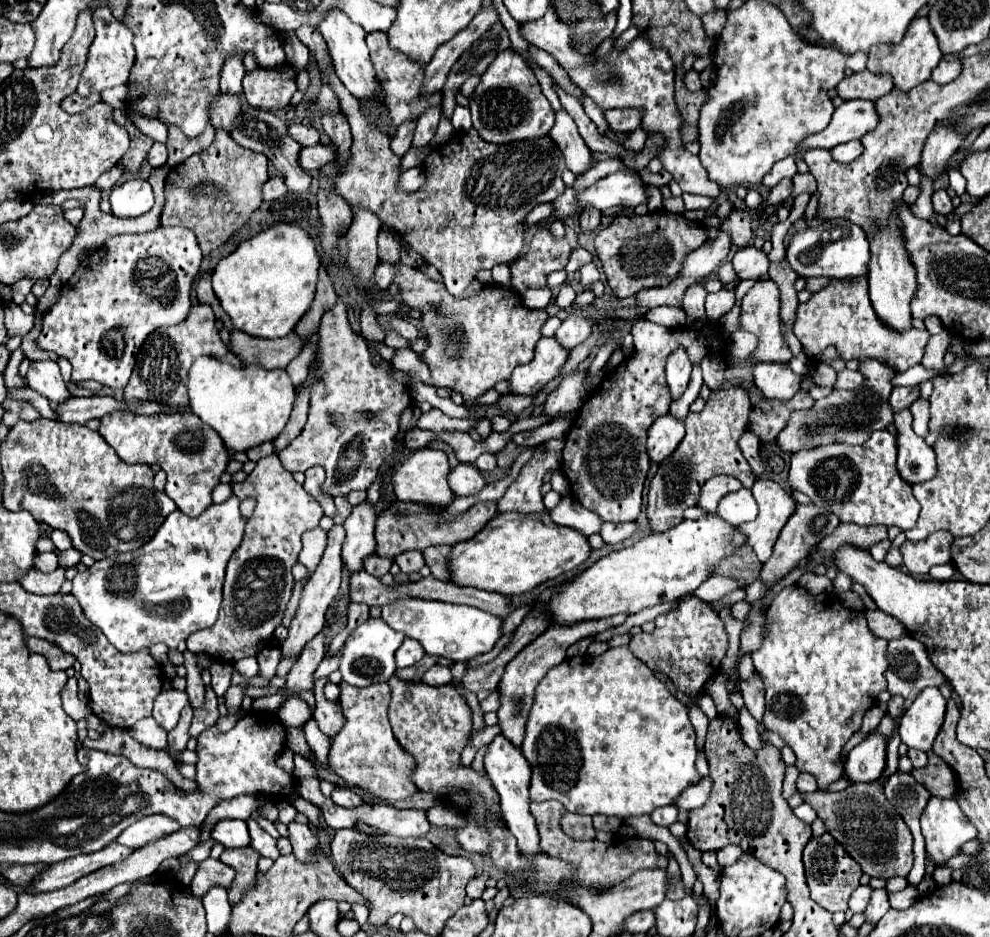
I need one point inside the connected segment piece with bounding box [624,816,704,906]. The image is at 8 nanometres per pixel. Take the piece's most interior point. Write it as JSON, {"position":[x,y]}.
{"position":[644,827]}

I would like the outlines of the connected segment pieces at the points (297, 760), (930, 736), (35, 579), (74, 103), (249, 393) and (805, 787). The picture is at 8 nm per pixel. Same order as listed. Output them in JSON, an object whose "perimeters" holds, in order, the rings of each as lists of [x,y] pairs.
{"perimeters":[[[[295,754],[294,756],[294,776],[297,780],[301,780],[305,777],[314,777],[321,781],[318,776],[317,769],[307,758],[300,756],[299,754]]],[[[924,688],[900,718],[900,738],[910,748],[928,752],[940,732],[946,714],[946,698],[938,688]]],[[[32,568],[32,570],[26,570],[24,574],[20,574],[18,582],[28,590],[28,592],[34,592],[34,594],[54,594],[60,590],[62,582],[66,580],[64,578],[64,568],[56,568],[54,572],[40,572],[38,568]]],[[[74,92],[74,94],[70,94],[70,96],[62,102],[62,108],[64,108],[68,114],[78,114],[78,112],[90,108],[90,106],[96,104],[96,102],[100,102],[100,94],[90,94],[90,96],[82,98],[80,94]]],[[[200,356],[192,364],[190,374],[188,374],[188,392],[190,392],[192,412],[202,422],[212,426],[220,434],[220,438],[224,440],[228,450],[232,450],[232,452],[246,452],[248,448],[274,440],[284,430],[288,416],[292,412],[292,402],[296,400],[296,392],[294,392],[294,386],[290,382],[290,376],[286,370],[282,370],[282,368],[266,370],[256,364],[234,368],[228,362],[222,362],[212,356]]],[[[800,774],[798,776],[798,792],[814,792],[814,790],[818,790],[816,778],[812,778],[812,774]]]]}

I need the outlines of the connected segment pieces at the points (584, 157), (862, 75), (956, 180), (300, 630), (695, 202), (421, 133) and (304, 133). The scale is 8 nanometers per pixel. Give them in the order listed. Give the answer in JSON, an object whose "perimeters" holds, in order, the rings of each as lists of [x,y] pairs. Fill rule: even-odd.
{"perimeters":[[[[564,108],[556,112],[556,122],[550,130],[550,136],[560,146],[568,168],[574,174],[582,174],[592,160],[592,152],[584,144],[582,136],[578,134],[578,126],[576,126],[574,118]]],[[[862,70],[862,72],[854,72],[852,76],[846,76],[836,90],[838,90],[838,96],[844,100],[852,100],[852,98],[876,100],[888,94],[892,88],[894,88],[894,82],[886,74],[878,76],[878,74],[872,74],[870,70]]],[[[950,170],[948,177],[949,187],[952,188],[958,196],[963,195],[966,192],[966,180],[962,174],[960,174],[959,170]]],[[[334,526],[330,532],[328,532],[328,546],[324,550],[324,556],[316,568],[316,572],[310,576],[308,584],[304,586],[302,590],[302,598],[300,598],[300,604],[298,604],[298,610],[296,610],[296,616],[292,618],[292,624],[288,628],[288,638],[282,642],[282,654],[286,658],[294,658],[302,652],[302,648],[306,646],[306,642],[310,642],[324,626],[326,622],[326,610],[330,606],[330,602],[334,600],[334,596],[338,594],[338,588],[340,588],[340,582],[342,582],[342,542],[344,542],[344,526]]],[[[682,194],[684,198],[684,204],[686,204],[686,210],[698,210],[698,208],[704,208],[708,210],[712,206],[712,198],[708,196],[692,196],[692,194]]],[[[434,106],[434,108],[426,110],[426,114],[422,114],[418,118],[414,140],[412,140],[412,148],[422,150],[422,148],[426,148],[430,144],[430,140],[434,138],[434,132],[436,132],[436,126],[438,126],[438,120],[440,120],[440,114],[442,114],[442,108],[440,106]]],[[[292,124],[288,128],[288,134],[292,138],[296,138],[296,142],[300,142],[300,146],[316,146],[320,142],[320,134],[316,128],[308,128],[308,126],[302,126],[302,124]]]]}

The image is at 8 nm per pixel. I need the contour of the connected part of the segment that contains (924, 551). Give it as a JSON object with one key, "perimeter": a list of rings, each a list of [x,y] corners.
{"perimeter":[[[934,532],[926,540],[906,540],[900,546],[900,552],[904,556],[904,566],[912,574],[928,574],[928,570],[936,564],[946,564],[952,558],[952,542],[954,536],[950,532]]]}

